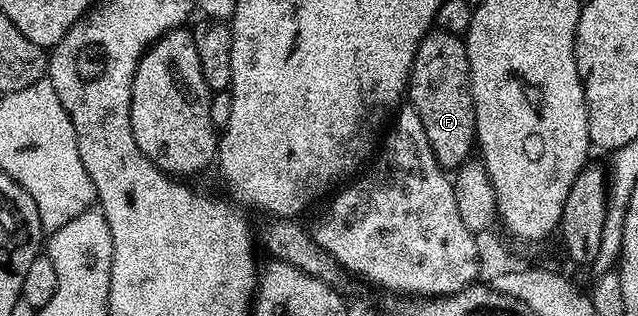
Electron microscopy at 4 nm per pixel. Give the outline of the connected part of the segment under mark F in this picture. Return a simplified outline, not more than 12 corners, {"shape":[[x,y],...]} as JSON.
{"shape":[[429,31],[407,104],[445,171],[469,160],[476,112],[468,46]]}

